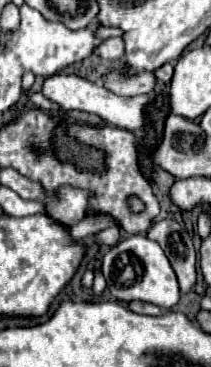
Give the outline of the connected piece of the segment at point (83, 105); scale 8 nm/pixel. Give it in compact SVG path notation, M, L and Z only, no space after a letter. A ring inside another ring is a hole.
M52 75L44 81L44 89L42 93L58 103L62 109L70 111L70 109L80 109L80 111L88 111L88 113L96 113L100 115L108 125L114 125L114 127L122 127L122 129L130 129L130 131L136 131L136 129L142 129L148 125L148 115L146 115L146 107L148 103L152 101L150 95L138 95L138 97L120 97L112 91L108 91L104 85L96 85L96 83L90 83L86 79L80 79L76 75Z

